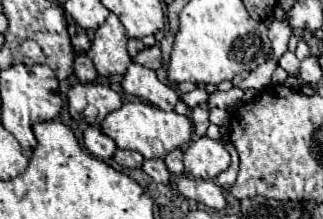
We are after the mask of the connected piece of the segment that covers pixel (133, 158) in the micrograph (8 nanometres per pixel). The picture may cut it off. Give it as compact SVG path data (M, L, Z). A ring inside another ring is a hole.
M116 150L114 156L112 156L120 166L126 166L126 168L140 168L142 166L142 154L140 152L132 152L132 150Z

